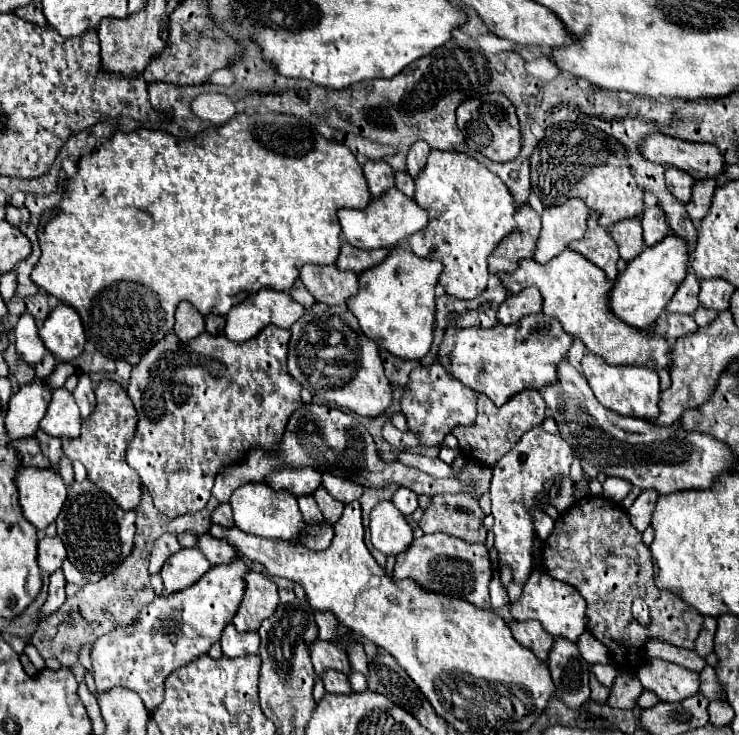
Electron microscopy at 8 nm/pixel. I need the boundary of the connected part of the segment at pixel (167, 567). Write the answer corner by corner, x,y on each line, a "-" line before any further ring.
194,546
194,548
180,548
176,554
172,554
166,564
160,570
160,576
164,580
164,590
168,594
184,590
198,582
212,564
204,558
204,554

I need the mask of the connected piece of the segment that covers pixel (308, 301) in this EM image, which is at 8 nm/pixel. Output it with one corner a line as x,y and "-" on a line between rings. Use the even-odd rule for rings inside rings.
296,280
294,282
294,286
290,288
290,292
288,292
298,304
302,304
304,308
308,308
308,306
312,306
314,304
314,298
312,298
312,294
304,288
304,284
300,282
300,280

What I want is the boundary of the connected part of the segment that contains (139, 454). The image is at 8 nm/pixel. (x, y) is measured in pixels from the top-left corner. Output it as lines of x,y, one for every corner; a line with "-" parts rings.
272,324
244,344
230,342
224,336
212,336
208,332
202,332
188,342
180,342
170,332
132,368
128,396
138,412
138,428
136,436
128,444
126,462
138,472
142,486
148,490
154,506
162,514
178,518
202,510
210,498
214,478
224,472
226,466
242,462
244,454
254,448
266,450
268,454
278,450
288,418
302,406
302,386
284,366
288,340
290,332

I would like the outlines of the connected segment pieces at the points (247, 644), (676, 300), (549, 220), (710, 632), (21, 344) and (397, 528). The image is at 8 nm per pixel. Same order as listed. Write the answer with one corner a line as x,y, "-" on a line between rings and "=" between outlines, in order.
228,624
224,628
220,644
222,644
224,656
228,656
228,654
236,654
236,656
258,654
260,636
258,636
258,632
238,632
232,624
=
686,274
684,282
680,282
676,294
672,296
670,304
666,306
668,312
680,312
680,314
694,314
694,310
700,306
698,302
698,276
696,274
=
572,198
562,206
550,206
542,214
542,232
536,242
534,260
546,264
558,256
572,240
580,240
586,230
588,206
580,198
=
706,616
702,632
696,638
696,654
706,656
714,650
714,634
716,634
716,618
=
30,314
20,316
20,320
14,326
14,336
16,336
16,354
24,362
34,366
44,358
46,350
44,350
44,344
40,342
36,320
=
378,502
370,512
370,542
386,556
398,556
414,540
406,518
390,502

